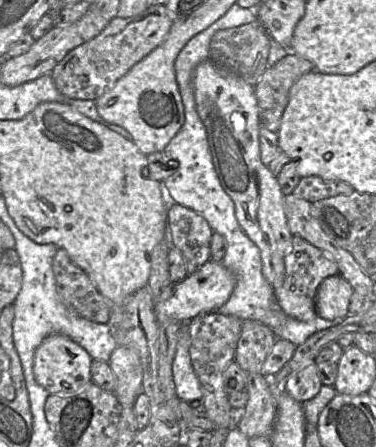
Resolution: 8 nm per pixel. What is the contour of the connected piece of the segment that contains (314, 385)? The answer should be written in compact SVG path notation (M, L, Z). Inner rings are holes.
M312 361L288 376L284 384L284 391L303 404L314 398L322 386L317 366L315 361Z

